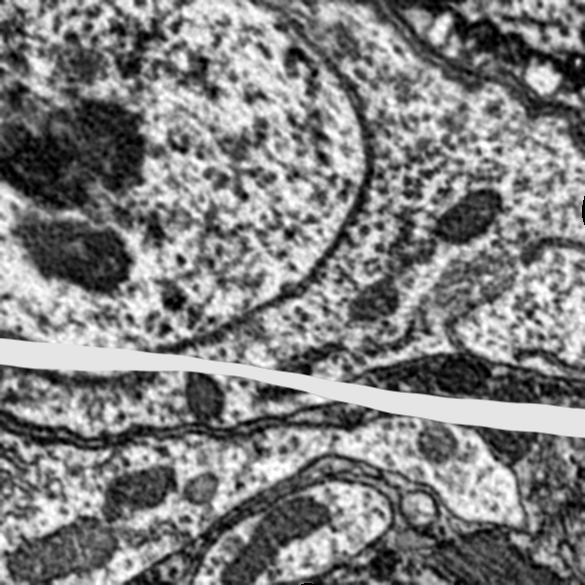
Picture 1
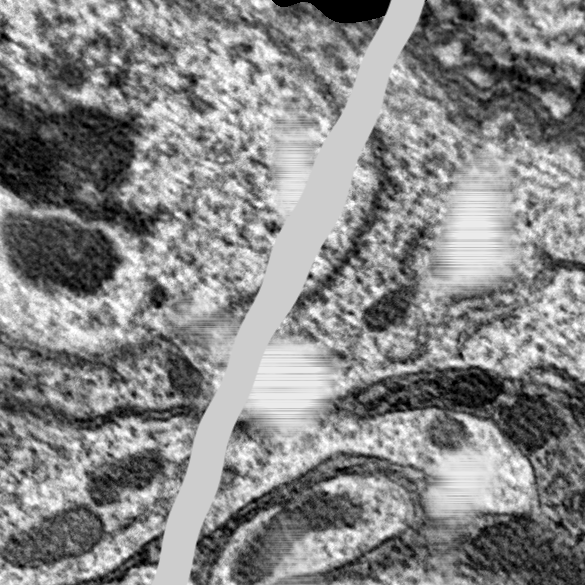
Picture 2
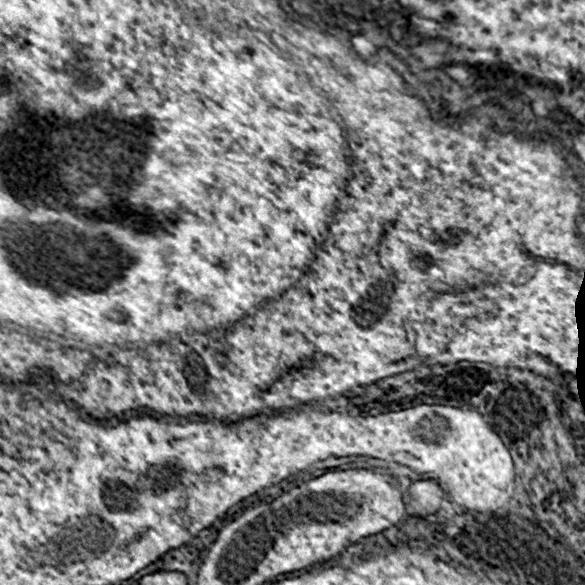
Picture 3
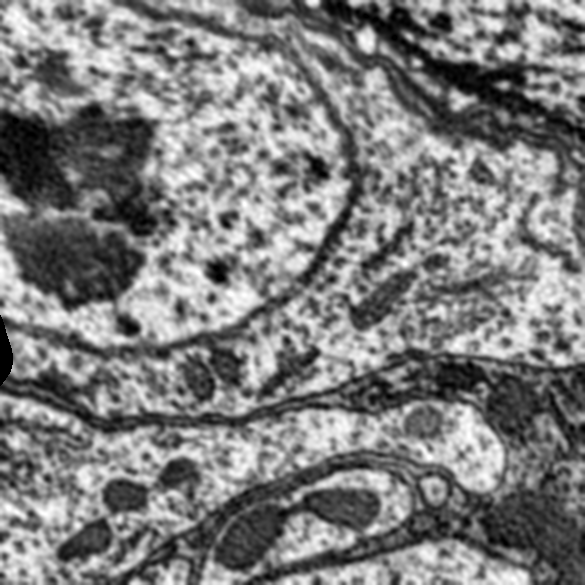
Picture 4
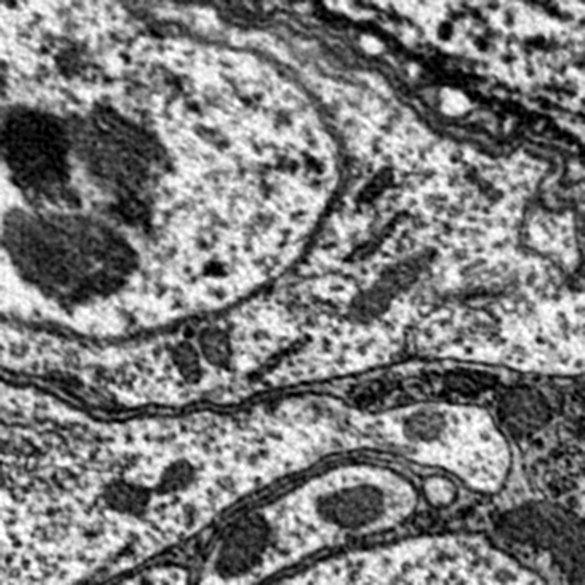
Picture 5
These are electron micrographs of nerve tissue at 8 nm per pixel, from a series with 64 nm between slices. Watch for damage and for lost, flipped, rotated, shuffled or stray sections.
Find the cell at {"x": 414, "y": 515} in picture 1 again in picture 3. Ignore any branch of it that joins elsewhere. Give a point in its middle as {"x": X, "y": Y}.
{"x": 426, "y": 496}

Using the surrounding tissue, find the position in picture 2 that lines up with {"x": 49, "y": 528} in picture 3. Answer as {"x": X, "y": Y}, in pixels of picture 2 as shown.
{"x": 38, "y": 522}

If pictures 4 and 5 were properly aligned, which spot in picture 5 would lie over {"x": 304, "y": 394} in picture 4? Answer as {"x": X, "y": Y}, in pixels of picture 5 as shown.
{"x": 298, "y": 386}

